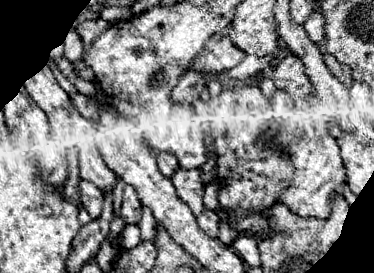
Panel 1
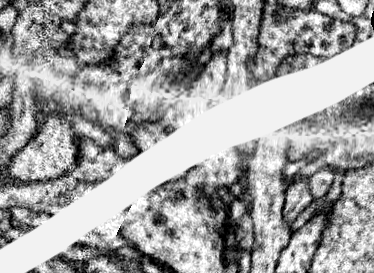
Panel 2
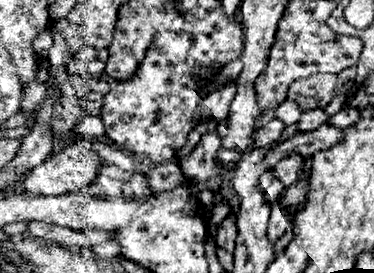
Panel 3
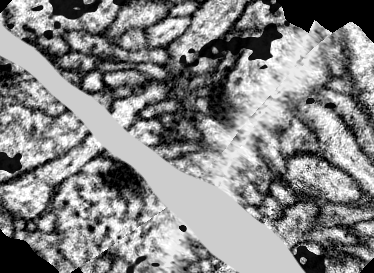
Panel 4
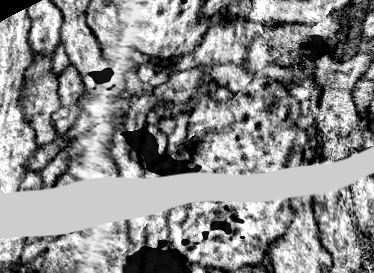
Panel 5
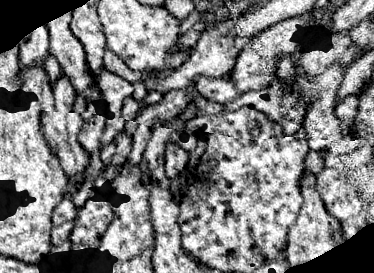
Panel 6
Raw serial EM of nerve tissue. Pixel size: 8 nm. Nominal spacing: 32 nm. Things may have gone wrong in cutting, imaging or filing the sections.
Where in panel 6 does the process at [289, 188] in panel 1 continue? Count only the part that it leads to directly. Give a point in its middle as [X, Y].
[315, 239]

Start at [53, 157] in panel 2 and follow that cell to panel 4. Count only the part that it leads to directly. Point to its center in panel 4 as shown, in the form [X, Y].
[316, 177]

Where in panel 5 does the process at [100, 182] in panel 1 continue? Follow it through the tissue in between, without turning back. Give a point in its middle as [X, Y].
[70, 90]

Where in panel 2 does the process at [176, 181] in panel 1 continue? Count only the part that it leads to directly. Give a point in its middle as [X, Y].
[213, 74]

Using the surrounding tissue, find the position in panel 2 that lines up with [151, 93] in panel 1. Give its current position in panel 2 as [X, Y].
[192, 192]

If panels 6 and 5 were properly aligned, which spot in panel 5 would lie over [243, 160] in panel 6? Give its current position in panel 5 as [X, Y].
[234, 135]

